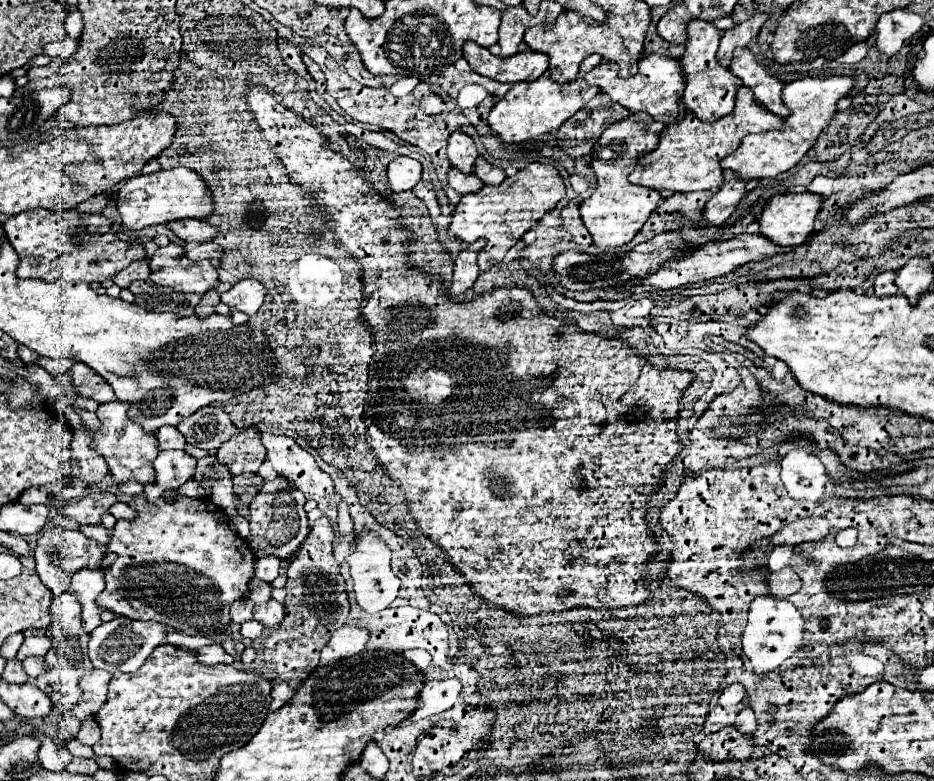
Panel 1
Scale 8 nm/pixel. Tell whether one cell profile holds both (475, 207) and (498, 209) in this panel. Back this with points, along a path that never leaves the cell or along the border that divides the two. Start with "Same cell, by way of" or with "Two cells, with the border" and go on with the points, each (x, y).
Same cell, by way of (486, 208)

